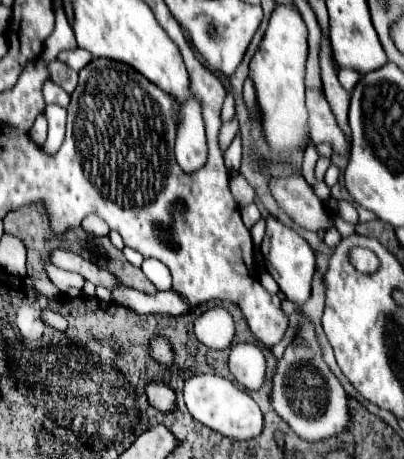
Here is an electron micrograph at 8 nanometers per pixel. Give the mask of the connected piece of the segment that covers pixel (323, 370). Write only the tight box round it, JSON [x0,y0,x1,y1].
[272,329,350,441]

